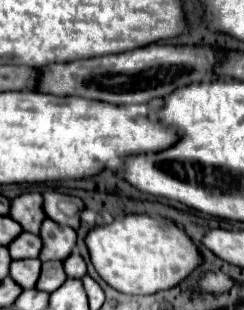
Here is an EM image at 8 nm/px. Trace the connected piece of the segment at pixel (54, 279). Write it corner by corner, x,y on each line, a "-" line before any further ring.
48,260
42,264
42,274
40,274
36,288
54,292
56,288
60,288
64,284
64,280
66,280
66,272
64,272
62,260

